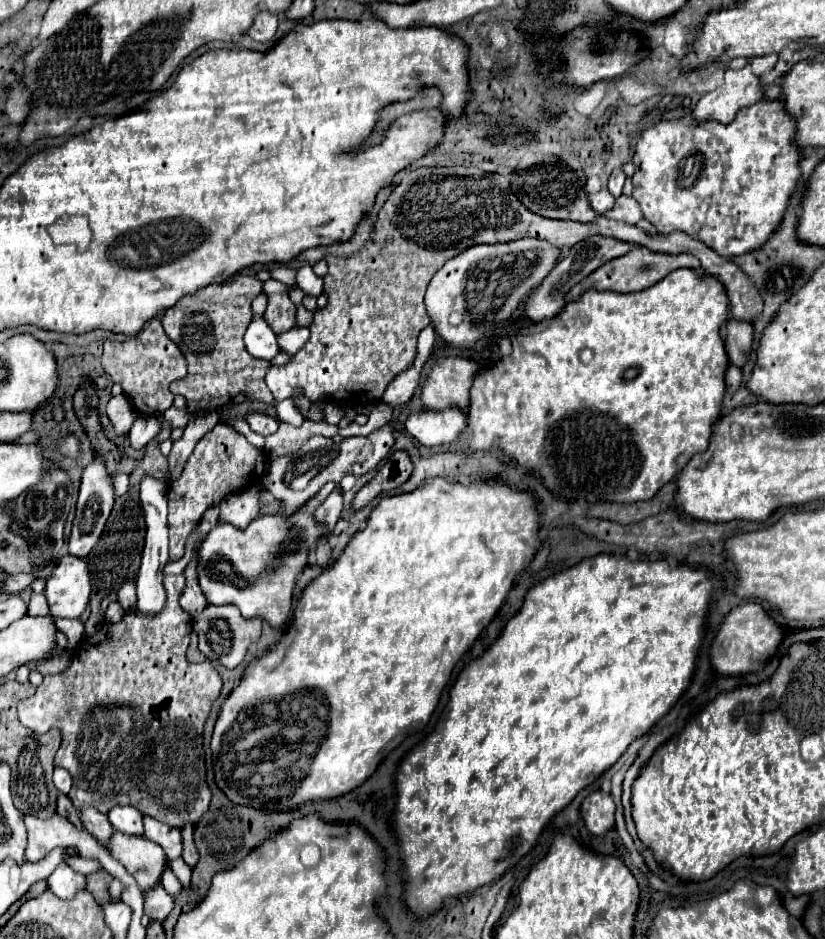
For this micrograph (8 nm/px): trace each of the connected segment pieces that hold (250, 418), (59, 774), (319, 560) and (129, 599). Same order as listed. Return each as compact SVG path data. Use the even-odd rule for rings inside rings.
M258 412L248 414L248 416L246 416L246 422L248 422L248 426L252 428L252 432L256 432L256 434L260 434L260 436L270 436L270 434L274 434L274 432L278 430L276 420L272 420L272 418L266 416L266 414L258 414Z
M56 766L56 768L54 768L54 784L56 784L56 788L58 788L60 792L68 794L70 788L72 788L72 776L70 776L70 772Z
M320 542L320 546L316 548L316 566L320 568L326 568L328 566L328 560L330 560L330 546L328 542Z
M126 582L120 590L118 590L118 602L124 608L124 612L136 610L136 584L134 582Z

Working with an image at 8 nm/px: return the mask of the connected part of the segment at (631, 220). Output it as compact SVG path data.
M624 194L620 195L620 198L616 198L616 206L612 212L604 214L606 218L610 220L620 220L620 222L626 222L626 224L638 224L644 216L642 216L642 210L640 210L640 204L632 198Z

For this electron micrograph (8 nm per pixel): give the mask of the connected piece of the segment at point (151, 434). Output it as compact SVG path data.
M138 414L130 432L128 432L128 438L130 438L130 444L134 448L144 448L150 440L154 440L162 430L162 418L160 416L144 416L144 414Z

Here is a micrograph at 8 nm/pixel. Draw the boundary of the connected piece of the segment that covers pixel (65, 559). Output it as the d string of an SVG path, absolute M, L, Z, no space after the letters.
M70 554L62 556L44 590L50 614L58 618L80 618L90 604L90 594L88 562Z

